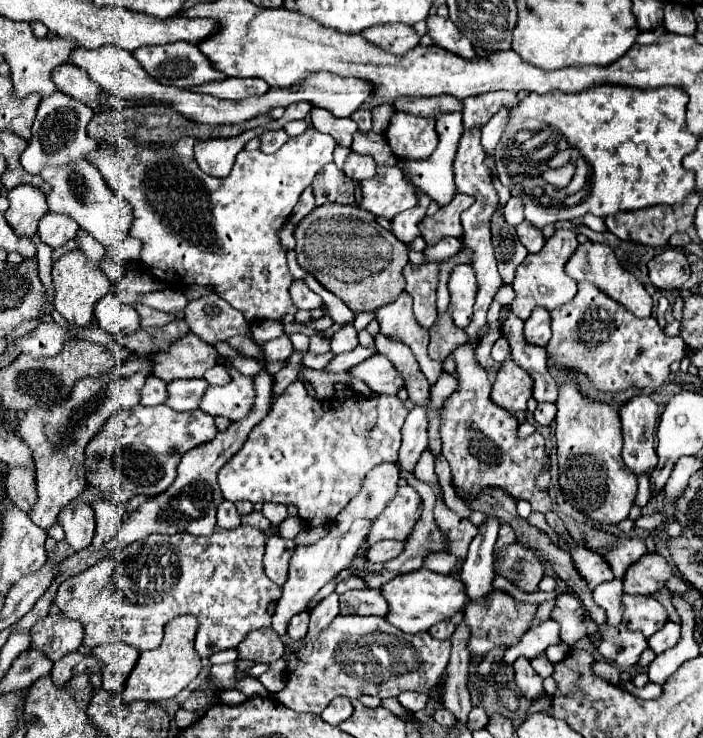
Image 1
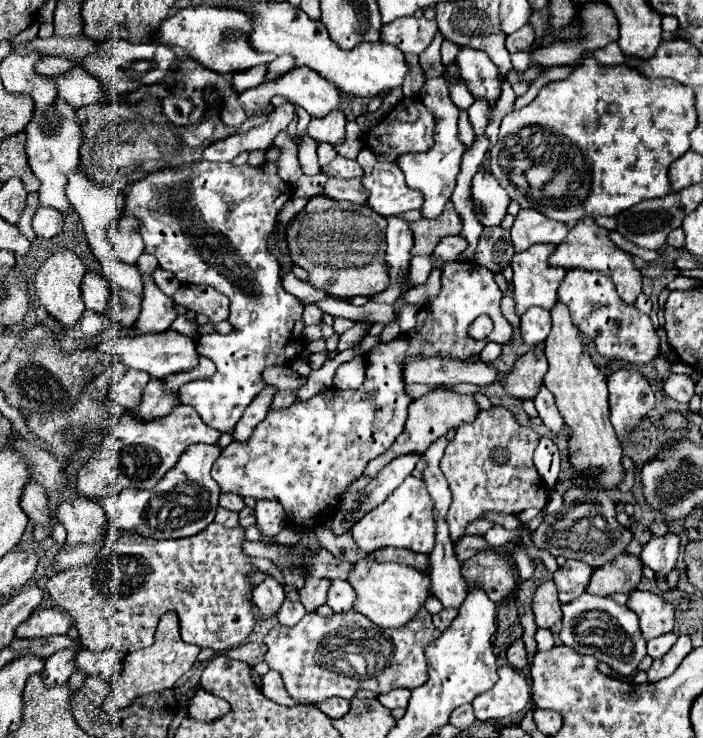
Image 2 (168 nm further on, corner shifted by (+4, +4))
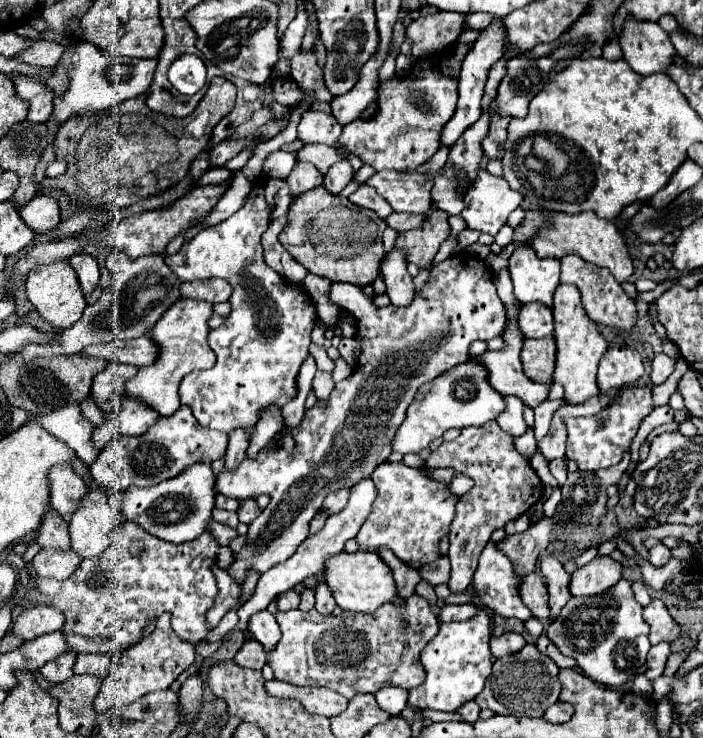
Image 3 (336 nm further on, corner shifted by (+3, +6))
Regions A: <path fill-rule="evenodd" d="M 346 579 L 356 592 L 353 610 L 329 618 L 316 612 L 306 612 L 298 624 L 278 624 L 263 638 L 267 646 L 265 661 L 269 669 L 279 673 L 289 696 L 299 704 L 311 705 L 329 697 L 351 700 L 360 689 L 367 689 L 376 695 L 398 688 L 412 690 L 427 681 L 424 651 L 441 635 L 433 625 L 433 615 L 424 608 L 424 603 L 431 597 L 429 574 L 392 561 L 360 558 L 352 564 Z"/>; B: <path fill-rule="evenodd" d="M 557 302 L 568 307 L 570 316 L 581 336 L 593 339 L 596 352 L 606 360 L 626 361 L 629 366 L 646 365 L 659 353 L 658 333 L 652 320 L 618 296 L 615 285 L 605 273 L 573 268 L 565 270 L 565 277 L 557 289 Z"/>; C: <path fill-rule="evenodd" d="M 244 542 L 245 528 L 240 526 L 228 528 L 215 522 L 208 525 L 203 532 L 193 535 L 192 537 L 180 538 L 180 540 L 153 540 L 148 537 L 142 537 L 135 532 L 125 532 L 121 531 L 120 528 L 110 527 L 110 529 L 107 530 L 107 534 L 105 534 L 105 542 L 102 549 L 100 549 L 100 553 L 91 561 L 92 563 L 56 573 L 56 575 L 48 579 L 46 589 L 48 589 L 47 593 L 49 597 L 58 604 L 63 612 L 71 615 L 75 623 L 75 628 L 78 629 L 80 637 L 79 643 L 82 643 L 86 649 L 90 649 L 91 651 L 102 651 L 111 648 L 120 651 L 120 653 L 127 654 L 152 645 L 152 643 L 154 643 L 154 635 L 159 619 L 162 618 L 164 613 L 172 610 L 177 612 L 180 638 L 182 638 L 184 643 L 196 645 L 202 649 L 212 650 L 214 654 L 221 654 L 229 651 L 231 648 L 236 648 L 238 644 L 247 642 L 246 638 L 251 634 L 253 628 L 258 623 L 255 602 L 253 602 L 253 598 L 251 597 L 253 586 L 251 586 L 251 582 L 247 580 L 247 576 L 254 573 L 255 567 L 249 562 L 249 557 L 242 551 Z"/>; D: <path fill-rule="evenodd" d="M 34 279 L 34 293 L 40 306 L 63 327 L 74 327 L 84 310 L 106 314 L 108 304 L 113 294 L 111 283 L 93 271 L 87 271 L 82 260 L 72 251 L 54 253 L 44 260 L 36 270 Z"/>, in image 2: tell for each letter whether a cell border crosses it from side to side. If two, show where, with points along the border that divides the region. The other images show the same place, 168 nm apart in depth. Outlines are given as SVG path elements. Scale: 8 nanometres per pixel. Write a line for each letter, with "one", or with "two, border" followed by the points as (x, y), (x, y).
A: two, border (423, 607), (405, 624), (397, 627), (381, 627), (364, 614), (353, 610)
B: one
C: one
D: two, border (86, 270), (80, 284), (81, 299), (85, 308)

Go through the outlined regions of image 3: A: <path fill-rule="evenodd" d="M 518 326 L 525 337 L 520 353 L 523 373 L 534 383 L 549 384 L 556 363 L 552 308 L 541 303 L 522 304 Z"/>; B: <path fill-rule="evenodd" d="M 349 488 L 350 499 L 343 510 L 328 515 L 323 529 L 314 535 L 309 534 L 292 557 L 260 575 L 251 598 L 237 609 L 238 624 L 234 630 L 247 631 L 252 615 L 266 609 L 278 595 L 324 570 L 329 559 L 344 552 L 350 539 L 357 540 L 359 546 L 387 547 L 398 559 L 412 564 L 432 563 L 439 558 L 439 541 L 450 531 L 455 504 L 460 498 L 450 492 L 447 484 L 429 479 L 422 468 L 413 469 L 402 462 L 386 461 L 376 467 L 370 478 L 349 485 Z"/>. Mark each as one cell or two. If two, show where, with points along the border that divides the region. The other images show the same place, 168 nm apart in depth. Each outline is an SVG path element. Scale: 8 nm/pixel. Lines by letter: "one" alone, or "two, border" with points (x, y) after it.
A: two, border (553, 334), (539, 337), (525, 338)
B: two, border (370, 477), (376, 489), (376, 497), (368, 516), (360, 525), (354, 538)

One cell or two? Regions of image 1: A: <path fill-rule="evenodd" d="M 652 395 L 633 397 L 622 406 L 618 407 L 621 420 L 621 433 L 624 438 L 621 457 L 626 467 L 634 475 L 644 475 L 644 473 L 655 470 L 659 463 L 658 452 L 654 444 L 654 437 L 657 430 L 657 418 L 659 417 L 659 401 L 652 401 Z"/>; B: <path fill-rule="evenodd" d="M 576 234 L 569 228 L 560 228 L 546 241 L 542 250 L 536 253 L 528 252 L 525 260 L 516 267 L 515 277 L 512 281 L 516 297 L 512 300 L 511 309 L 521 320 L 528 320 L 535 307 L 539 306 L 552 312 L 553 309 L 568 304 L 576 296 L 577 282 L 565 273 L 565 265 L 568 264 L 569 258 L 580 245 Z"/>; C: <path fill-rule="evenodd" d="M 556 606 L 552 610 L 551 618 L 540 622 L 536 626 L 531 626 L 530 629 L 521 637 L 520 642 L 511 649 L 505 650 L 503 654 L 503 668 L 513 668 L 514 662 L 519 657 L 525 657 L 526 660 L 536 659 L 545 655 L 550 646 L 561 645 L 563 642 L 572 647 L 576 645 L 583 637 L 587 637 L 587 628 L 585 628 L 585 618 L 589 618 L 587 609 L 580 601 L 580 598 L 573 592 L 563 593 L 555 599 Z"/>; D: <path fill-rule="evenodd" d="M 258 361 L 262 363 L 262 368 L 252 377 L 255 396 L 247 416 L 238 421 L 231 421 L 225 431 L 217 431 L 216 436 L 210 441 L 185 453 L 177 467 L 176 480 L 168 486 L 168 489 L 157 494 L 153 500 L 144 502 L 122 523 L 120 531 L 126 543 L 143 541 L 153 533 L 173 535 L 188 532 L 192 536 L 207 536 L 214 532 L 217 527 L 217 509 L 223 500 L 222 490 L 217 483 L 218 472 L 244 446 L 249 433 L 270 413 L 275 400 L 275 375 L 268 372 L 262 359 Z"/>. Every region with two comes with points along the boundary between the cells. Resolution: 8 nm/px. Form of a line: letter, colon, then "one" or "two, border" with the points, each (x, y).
A: one
B: one
C: two, border (551, 618), (559, 625), (559, 637), (563, 641)
D: one

